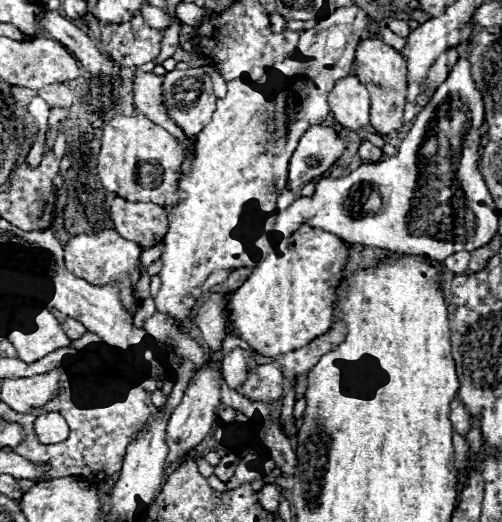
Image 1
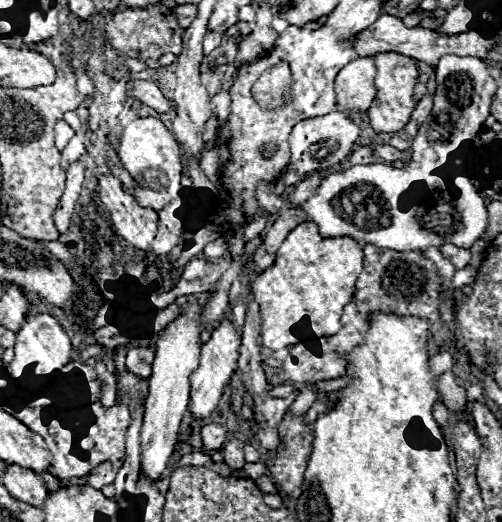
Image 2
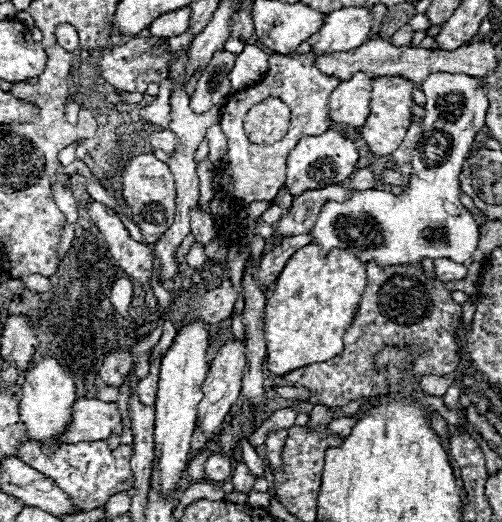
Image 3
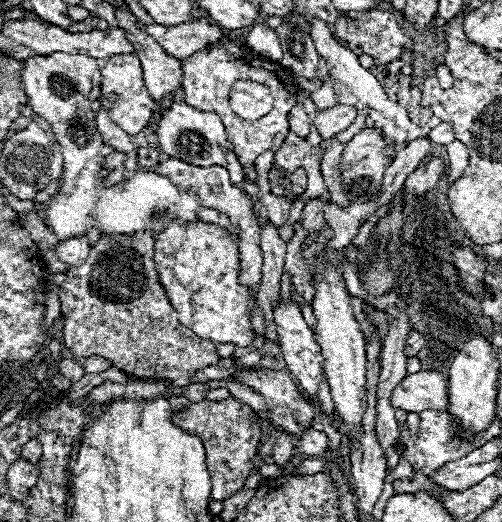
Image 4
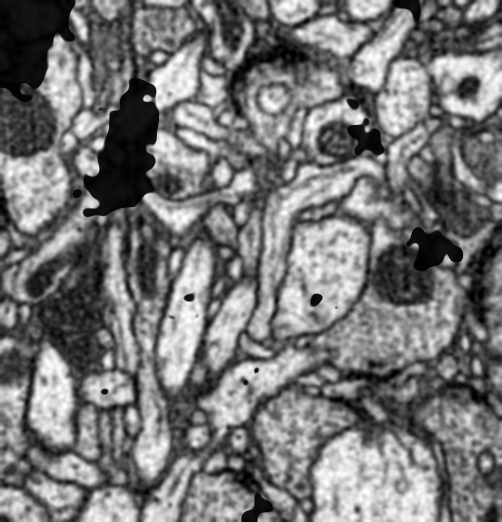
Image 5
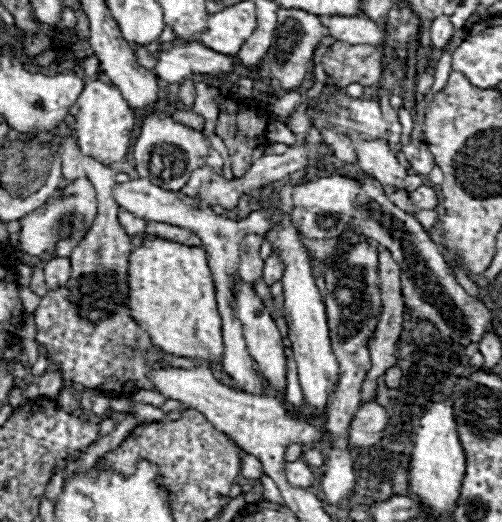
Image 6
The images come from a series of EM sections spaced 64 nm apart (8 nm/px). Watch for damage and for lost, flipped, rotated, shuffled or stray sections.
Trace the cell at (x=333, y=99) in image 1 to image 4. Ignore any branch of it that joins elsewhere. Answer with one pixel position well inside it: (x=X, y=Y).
(x=162, y=74)

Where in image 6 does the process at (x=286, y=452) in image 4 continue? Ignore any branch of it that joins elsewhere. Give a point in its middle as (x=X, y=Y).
(x=250, y=469)

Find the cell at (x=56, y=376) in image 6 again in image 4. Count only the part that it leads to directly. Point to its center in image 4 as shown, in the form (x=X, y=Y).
(x=69, y=368)

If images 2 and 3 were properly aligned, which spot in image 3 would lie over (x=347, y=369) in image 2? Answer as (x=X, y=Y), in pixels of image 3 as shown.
(x=352, y=392)

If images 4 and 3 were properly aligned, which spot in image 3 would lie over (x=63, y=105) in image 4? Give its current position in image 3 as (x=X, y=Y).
(x=453, y=125)

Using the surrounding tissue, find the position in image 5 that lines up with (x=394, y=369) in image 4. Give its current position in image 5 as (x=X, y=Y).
(x=126, y=364)

